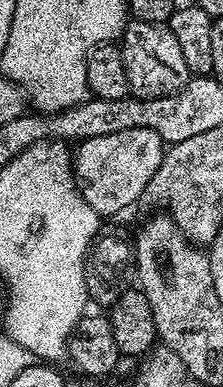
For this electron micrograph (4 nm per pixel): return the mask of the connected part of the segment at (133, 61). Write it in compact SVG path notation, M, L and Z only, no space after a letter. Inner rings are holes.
M141 20L128 22L121 36L121 50L125 61L125 73L129 77L129 92L136 99L160 99L166 95L174 95L187 84L189 72L185 65L185 56L181 53L181 45L177 45L177 37L162 23L146 23Z

